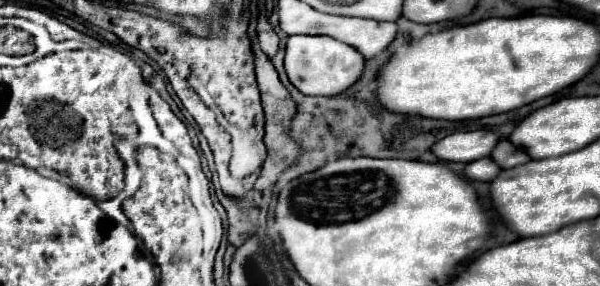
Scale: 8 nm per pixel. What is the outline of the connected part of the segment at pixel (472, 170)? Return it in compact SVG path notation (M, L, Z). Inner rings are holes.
M489 158L469 162L463 170L467 180L477 180L477 182L489 182L489 180L493 180L493 176L497 176L497 172L501 172L501 170Z

